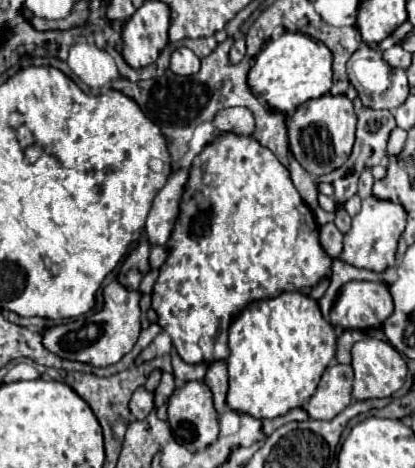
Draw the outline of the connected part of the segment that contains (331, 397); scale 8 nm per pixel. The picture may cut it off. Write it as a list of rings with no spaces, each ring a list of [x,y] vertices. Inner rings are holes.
[[[333,363],[325,369],[315,395],[303,405],[311,419],[333,419],[345,407],[351,405],[351,379],[353,369],[349,365]]]

